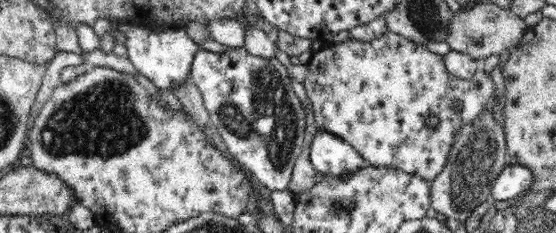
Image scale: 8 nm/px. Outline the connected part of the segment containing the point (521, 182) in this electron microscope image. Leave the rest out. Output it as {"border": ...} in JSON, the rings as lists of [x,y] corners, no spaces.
{"border":[[[506,165],[496,176],[492,187],[492,197],[506,201],[528,191],[534,185],[534,172],[526,166]]]}

